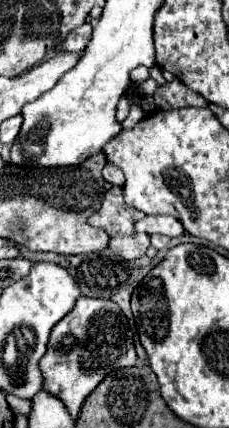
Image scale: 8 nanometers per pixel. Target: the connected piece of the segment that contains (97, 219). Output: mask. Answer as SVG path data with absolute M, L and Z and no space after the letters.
M113 186L105 194L101 210L89 218L91 226L103 228L111 236L109 248L123 260L135 260L143 256L145 250L151 246L149 236L137 234L133 228L135 212L135 208L125 204L123 190L119 186Z

